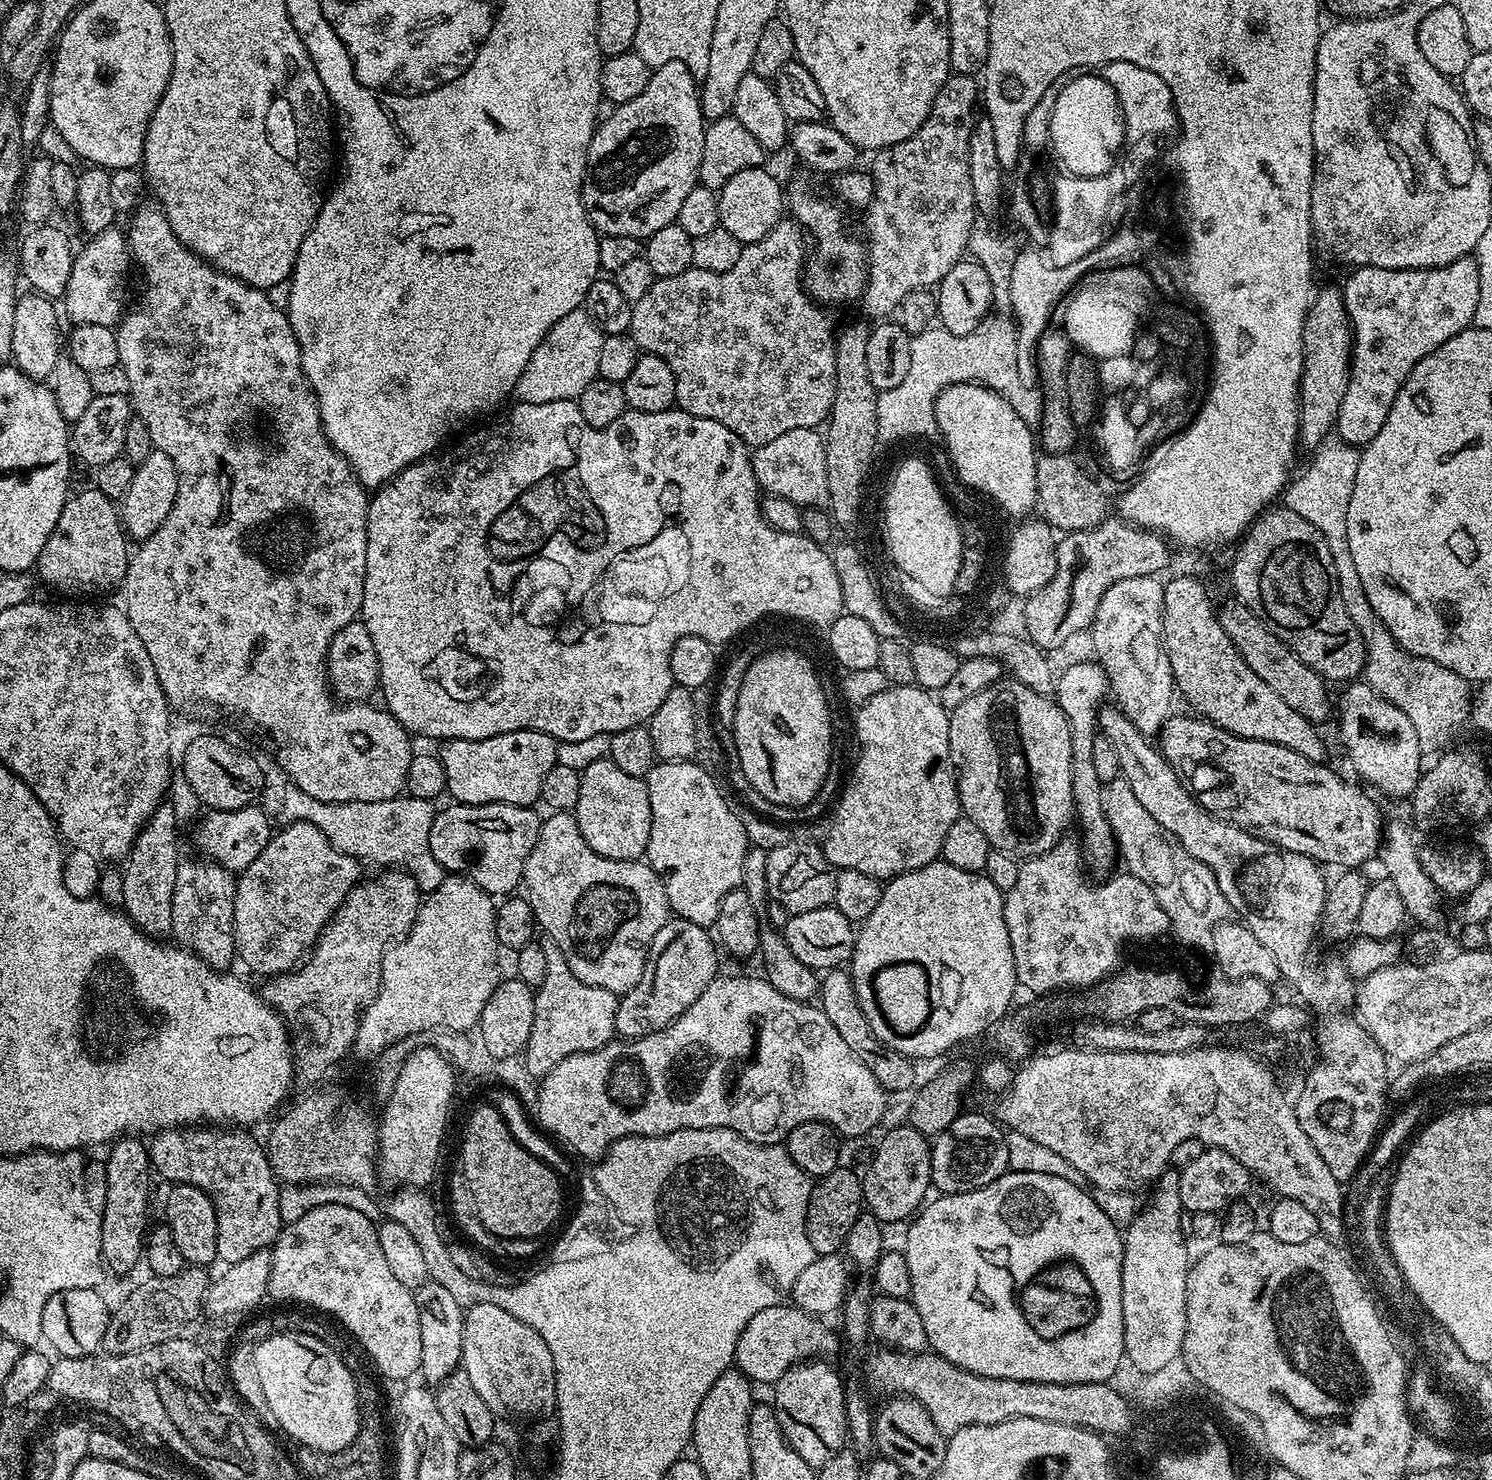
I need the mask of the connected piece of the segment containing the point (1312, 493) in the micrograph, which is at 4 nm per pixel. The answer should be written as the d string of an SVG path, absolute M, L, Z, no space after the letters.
M1328 435L1311 453L1312 461L1304 477L1289 483L1283 493L1282 504L1302 514L1314 530L1319 530L1322 538L1326 538L1326 546L1330 546L1330 554L1334 554L1334 570L1338 570L1338 590L1342 590L1342 602L1346 602L1346 610L1350 618L1354 618L1354 626L1358 626L1366 646L1368 660L1364 664L1363 679L1382 698L1398 706L1406 718L1410 718L1418 734L1421 753L1436 754L1447 749L1451 745L1448 743L1452 735L1464 723L1469 723L1474 709L1474 688L1466 678L1454 674L1454 670L1446 670L1446 666L1438 666L1438 662L1430 662L1421 656L1411 656L1406 649L1398 646L1378 614L1374 614L1374 606L1370 606L1366 590L1362 590L1362 578L1358 578L1354 558L1350 558L1350 542L1346 538L1346 510L1350 506L1350 494L1354 494L1354 478L1358 478L1360 453L1357 445L1348 444L1339 435Z

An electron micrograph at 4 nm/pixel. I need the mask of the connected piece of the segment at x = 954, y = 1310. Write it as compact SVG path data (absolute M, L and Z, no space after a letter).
M1009 1170L978 1190L937 1195L935 1197L937 1200L929 1199L915 1213L914 1219L907 1225L908 1237L904 1240L902 1251L910 1266L912 1283L910 1299L918 1314L922 1314L922 1326L926 1326L926 1338L931 1351L954 1362L954 1366L962 1370L986 1378L1055 1384L1102 1384L1108 1381L1110 1374L1117 1369L1118 1360L1124 1355L1122 1314L1124 1237L1121 1229L1116 1228L1114 1222L1106 1218L1106 1214L1102 1214L1098 1202L1094 1202L1091 1191L1083 1192L1084 1190L1081 1185L1066 1182L1066 1178L1058 1178L1054 1174L1022 1174Z

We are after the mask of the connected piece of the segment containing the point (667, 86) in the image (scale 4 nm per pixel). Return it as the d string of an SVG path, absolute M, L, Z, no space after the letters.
M666 62L653 71L646 90L642 90L638 98L611 111L608 121L597 127L588 147L588 165L584 171L584 185L580 187L582 202L597 233L643 241L652 236L654 230L675 224L686 194L698 187L706 121L700 108L697 77L682 62Z

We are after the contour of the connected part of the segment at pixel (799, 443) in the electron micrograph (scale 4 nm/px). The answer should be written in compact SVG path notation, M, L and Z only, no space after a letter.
M816 428L790 430L786 434L778 434L774 442L766 442L754 449L751 453L754 478L767 495L781 496L801 506L820 506L825 503L828 495L826 440L818 433Z

